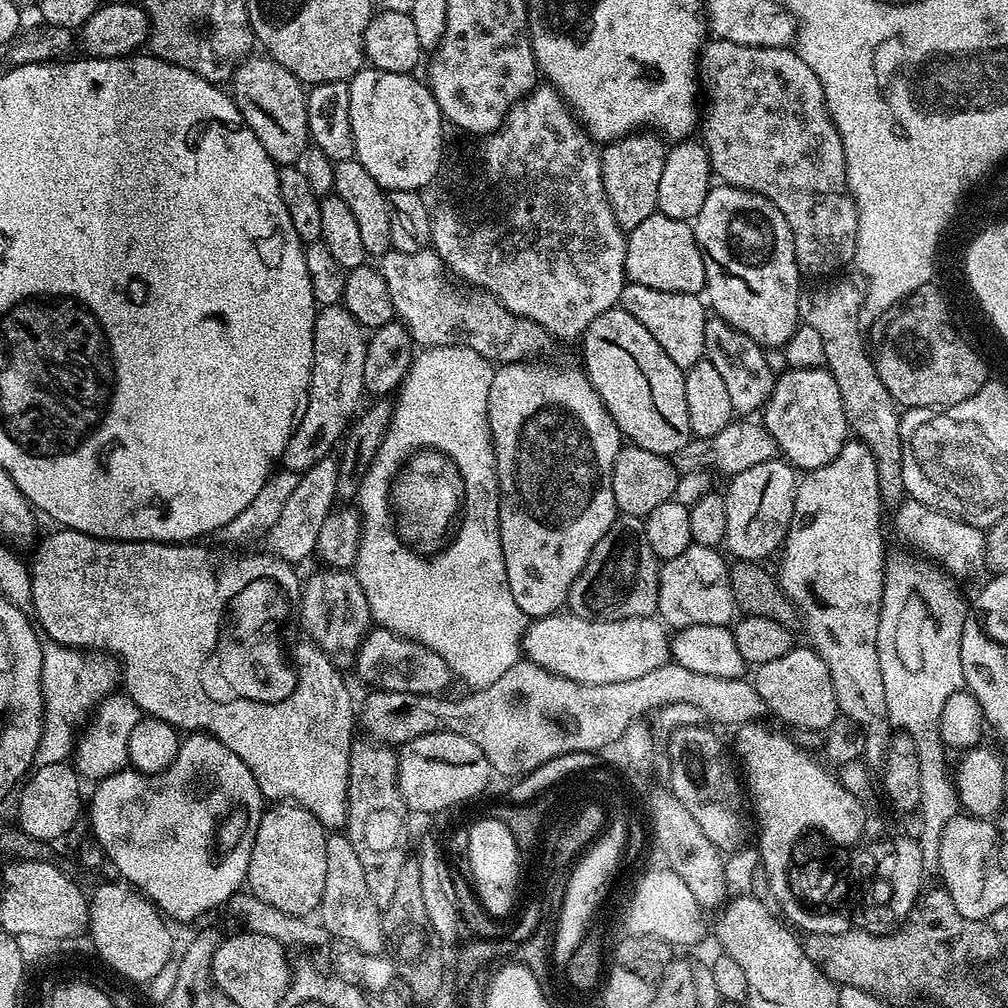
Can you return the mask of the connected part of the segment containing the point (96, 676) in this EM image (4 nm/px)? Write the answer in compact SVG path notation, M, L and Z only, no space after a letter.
M51 640L45 641L40 649L38 683L43 692L44 722L42 738L33 760L37 767L65 763L73 755L76 748L75 728L110 686L109 670L86 660L79 649Z

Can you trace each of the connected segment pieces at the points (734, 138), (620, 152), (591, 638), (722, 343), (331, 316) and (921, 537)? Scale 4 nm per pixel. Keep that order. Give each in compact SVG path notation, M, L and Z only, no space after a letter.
M719 38L707 41L700 64L703 79L704 76L708 79L712 90L712 110L705 126L703 123L702 140L708 149L713 173L719 179L721 176L727 187L758 194L782 210L794 238L796 264L803 275L828 278L846 264L851 265L856 258L856 200L848 191L844 147L824 106L818 74L791 47L739 45Z
M630 134L603 145L600 173L604 193L608 195L612 213L620 228L630 230L658 211L658 181L662 179L665 155L665 141L654 134Z
M564 615L533 619L522 641L527 659L547 672L579 684L613 684L642 678L642 674L650 674L650 670L658 670L658 666L669 663L670 636L659 619L643 616L625 620L584 620L580 616Z
M717 316L709 317L706 324L705 359L718 371L729 391L730 404L735 415L749 417L759 413L775 388L776 372L772 370L765 349L744 332L730 326Z
M340 304L320 308L314 322L314 362L306 410L298 417L296 429L282 457L295 474L303 474L317 467L320 460L340 440L340 435L349 431L360 396L365 395L364 371L366 370L366 329Z
M911 498L905 499L895 512L896 524L900 527L901 534L928 551L927 555L943 565L953 577L968 576L971 572L981 571L984 568L985 533L981 529L942 514Z

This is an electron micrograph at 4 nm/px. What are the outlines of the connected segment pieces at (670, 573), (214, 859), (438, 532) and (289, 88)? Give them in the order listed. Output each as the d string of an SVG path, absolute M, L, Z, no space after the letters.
M692 544L686 550L682 550L678 558L670 558L661 563L658 616L669 629L728 626L733 623L738 609L728 581L730 568L727 563L724 565L720 554L715 548Z
M203 730L193 731L185 735L180 741L180 749L174 758L174 762L164 772L159 774L137 774L132 770L115 772L112 776L107 776L105 780L99 781L95 785L96 793L92 796L92 828L91 835L104 847L104 855L107 863L117 868L121 872L123 879L131 887L141 891L149 900L153 901L157 908L165 917L176 920L196 920L203 912L208 912L211 908L216 908L220 903L231 901L237 895L239 884L243 885L248 879L248 863L250 854L254 846L254 838L258 834L260 819L266 811L266 801L258 782L254 782L254 774L234 754L225 744L218 742L218 738Z
M424 450L419 454L413 455L393 483L390 493L390 508L394 513L394 527L400 539L409 548L424 550L420 548L437 547L436 549L439 549L445 543L444 535L447 534L448 527L450 527L450 532L462 508L462 481L458 475L457 465L453 464L451 459L445 456L443 452L435 450Z
M258 56L245 61L233 73L232 97L263 149L279 167L291 167L310 144L305 87L282 65Z

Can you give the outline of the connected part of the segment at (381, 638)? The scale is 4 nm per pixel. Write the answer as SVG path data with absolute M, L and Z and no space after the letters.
M373 627L365 636L355 653L356 668L360 676L371 687L386 692L413 692L419 696L440 694L450 681L448 664L432 650L415 644L413 640L406 640L396 633L381 628Z

